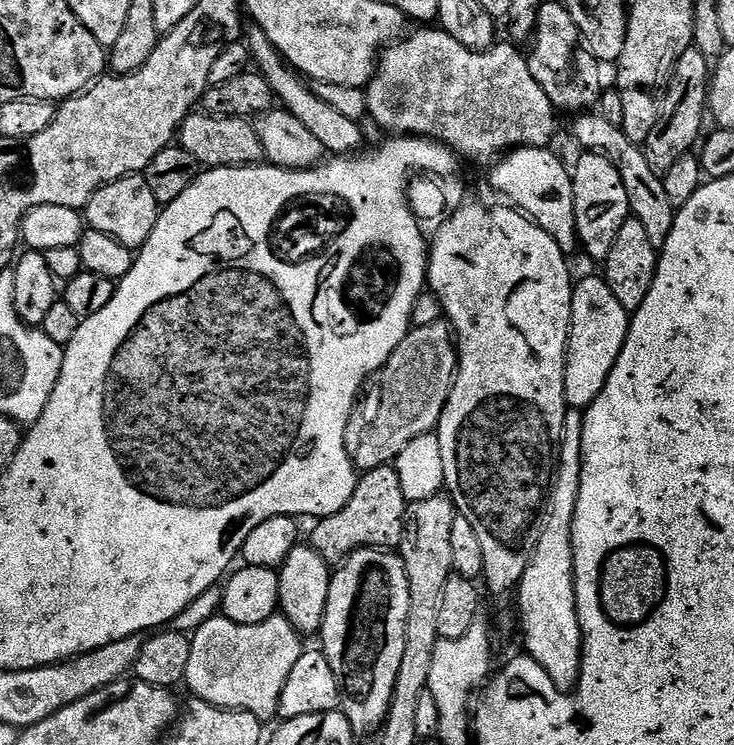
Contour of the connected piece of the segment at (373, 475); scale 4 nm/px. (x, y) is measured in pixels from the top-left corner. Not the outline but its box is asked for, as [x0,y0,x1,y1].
[310,464,409,566]

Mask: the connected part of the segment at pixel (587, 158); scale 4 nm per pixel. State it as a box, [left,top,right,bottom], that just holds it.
[571,150,632,262]

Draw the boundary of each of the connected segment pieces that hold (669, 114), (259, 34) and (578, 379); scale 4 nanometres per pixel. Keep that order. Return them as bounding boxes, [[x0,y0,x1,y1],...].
[[642,46,709,174],[246,26,364,154],[564,275,629,409]]

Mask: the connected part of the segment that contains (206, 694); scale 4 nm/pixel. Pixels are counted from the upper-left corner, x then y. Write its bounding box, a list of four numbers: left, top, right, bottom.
[184,614,306,722]

